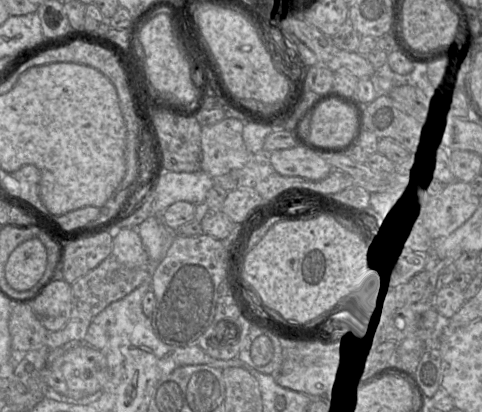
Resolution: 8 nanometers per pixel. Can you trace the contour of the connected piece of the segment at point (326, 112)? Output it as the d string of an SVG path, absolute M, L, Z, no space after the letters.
M330 99L315 107L306 121L306 140L322 147L347 143L355 129L355 114L347 105Z

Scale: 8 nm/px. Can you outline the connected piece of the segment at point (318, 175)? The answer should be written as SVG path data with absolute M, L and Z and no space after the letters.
M298 145L290 149L273 151L268 155L272 167L282 176L320 181L333 170L322 155Z

